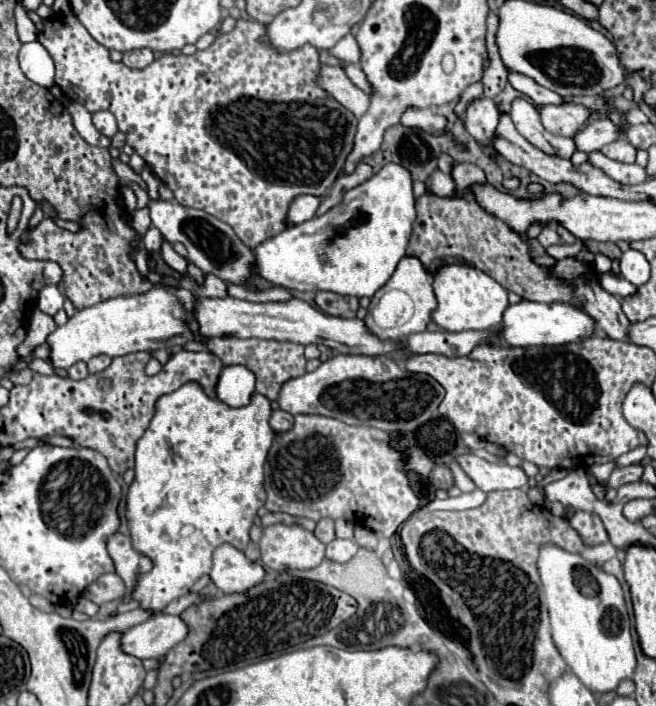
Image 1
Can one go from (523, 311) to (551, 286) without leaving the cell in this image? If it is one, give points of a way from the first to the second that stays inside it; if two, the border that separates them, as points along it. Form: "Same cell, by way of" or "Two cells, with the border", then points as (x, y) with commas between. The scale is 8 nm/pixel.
Two cells, with the border (521, 299), (539, 303), (563, 302), (571, 304), (576, 308), (580, 308), (580, 310), (584, 310), (592, 318), (595, 318), (597, 327)

